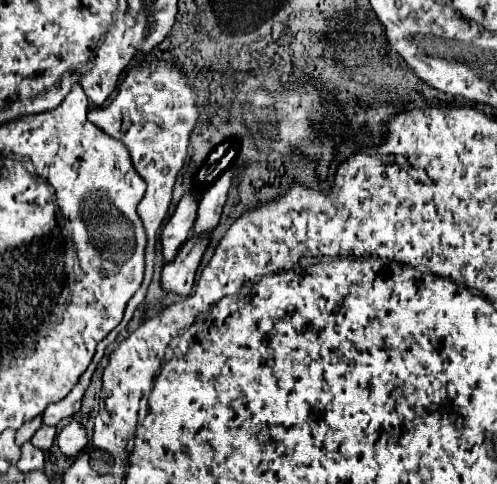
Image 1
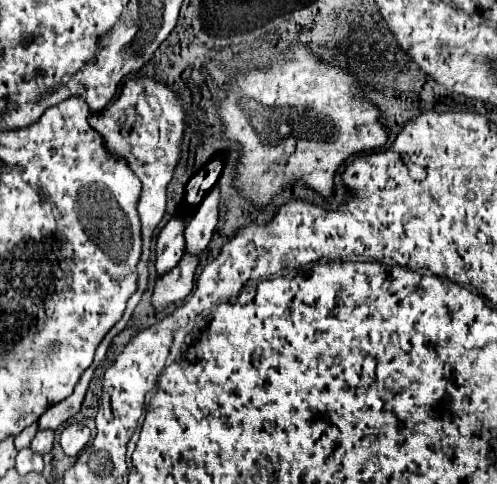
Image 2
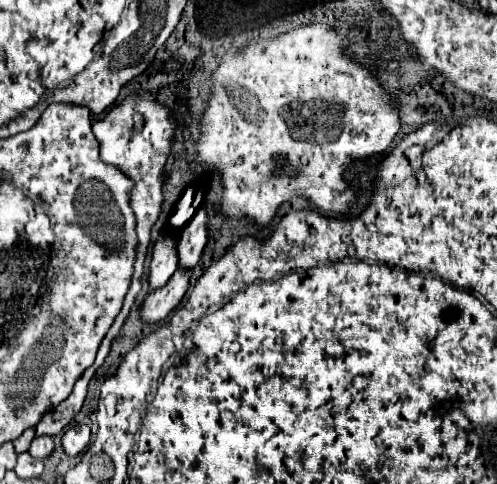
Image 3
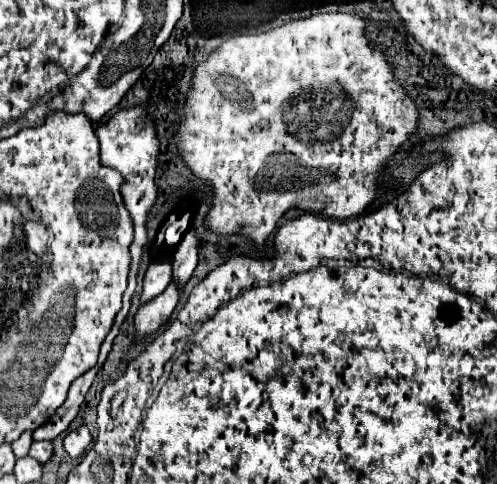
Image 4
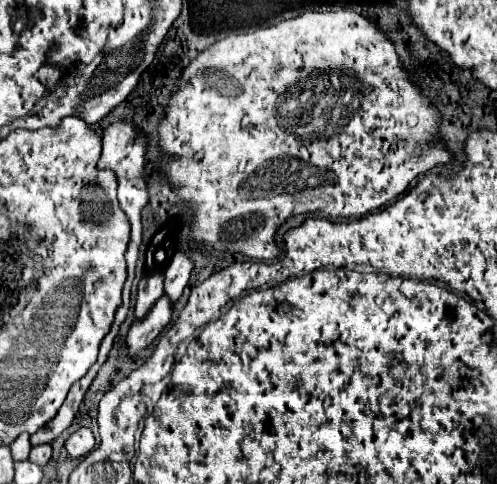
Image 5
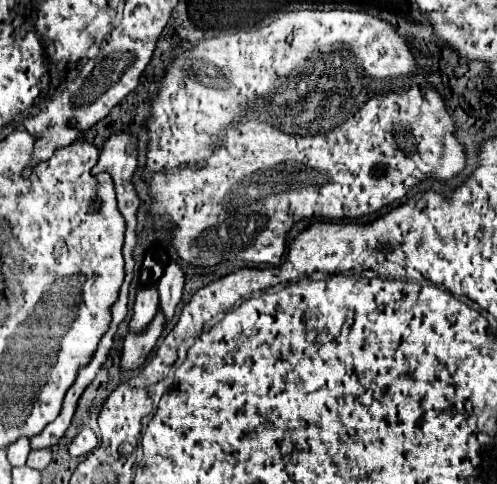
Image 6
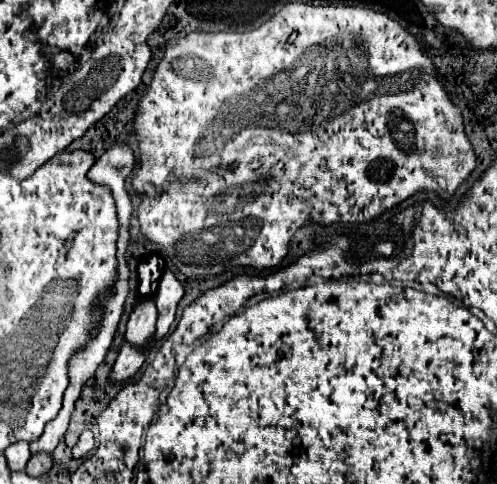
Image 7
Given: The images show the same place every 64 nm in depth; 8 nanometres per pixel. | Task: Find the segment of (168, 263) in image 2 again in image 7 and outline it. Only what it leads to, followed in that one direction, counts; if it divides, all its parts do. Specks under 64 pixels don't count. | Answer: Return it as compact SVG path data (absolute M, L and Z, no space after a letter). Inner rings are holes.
M144 296L134 312L130 314L130 320L128 320L128 330L126 330L126 340L130 344L136 344L136 346L142 346L146 344L154 330L156 330L156 304L154 304L154 298L150 296Z

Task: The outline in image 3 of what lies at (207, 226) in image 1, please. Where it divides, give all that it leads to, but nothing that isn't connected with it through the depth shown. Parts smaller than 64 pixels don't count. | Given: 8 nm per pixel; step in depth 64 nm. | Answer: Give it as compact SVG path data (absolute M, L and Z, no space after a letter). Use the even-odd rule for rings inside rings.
M200 206L198 212L192 216L192 220L182 228L180 240L178 240L178 258L180 266L194 268L196 262L202 256L202 250L208 242L208 210L206 206Z

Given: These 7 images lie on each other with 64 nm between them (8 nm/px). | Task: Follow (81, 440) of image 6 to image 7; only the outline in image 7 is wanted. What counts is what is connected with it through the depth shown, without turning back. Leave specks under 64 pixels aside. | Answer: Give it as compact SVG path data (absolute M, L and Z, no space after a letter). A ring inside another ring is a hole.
M84 430L84 432L80 434L76 446L72 448L72 454L74 454L74 458L84 458L84 456L88 456L92 450L94 450L94 436L92 436L90 430Z

